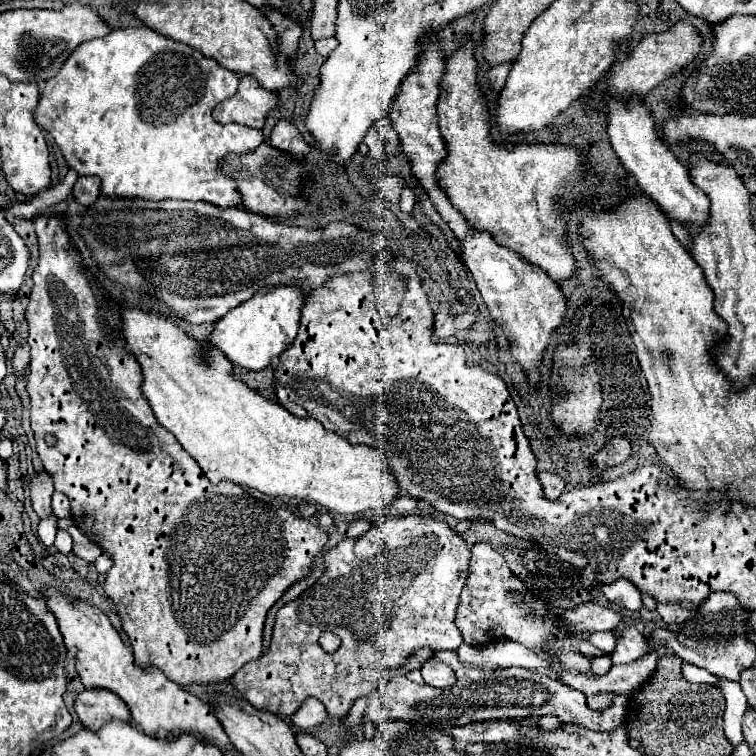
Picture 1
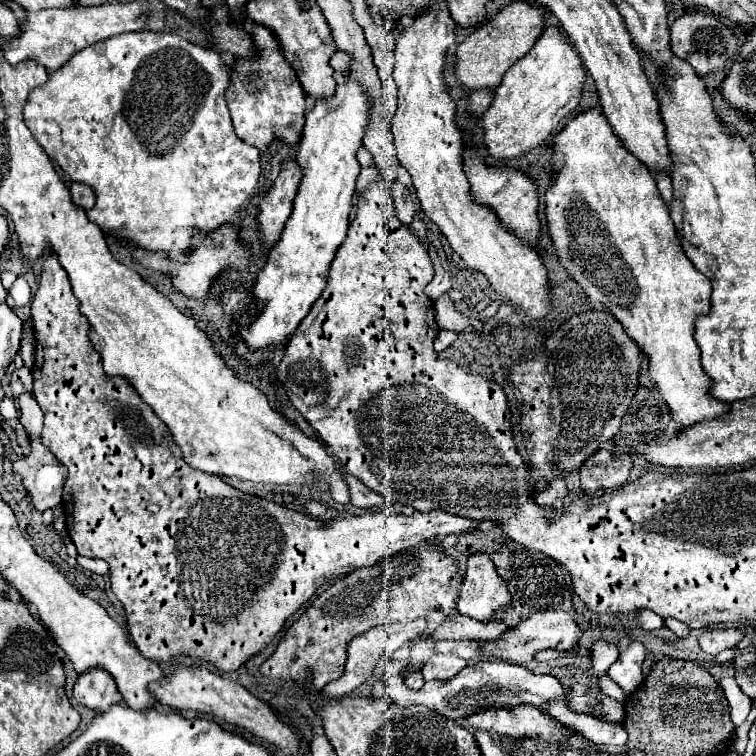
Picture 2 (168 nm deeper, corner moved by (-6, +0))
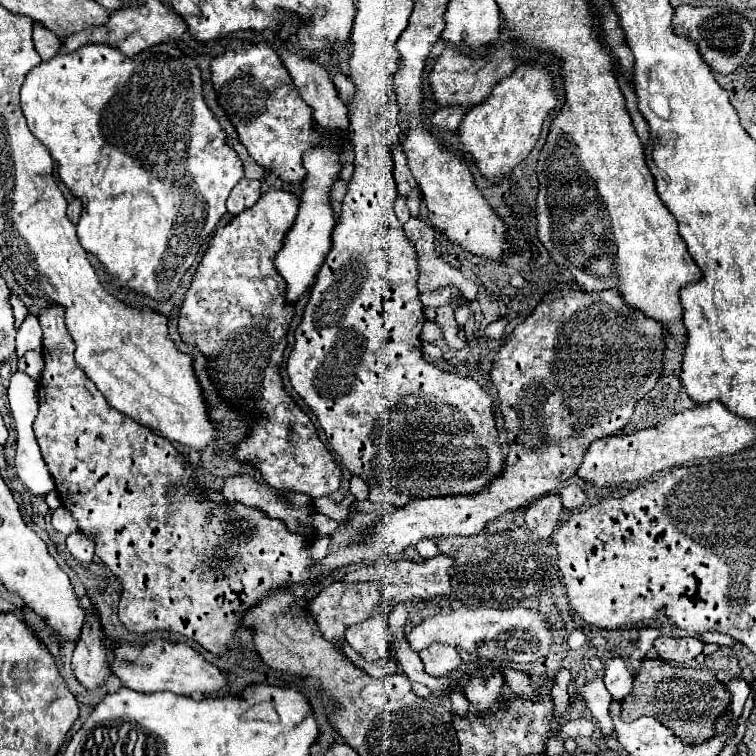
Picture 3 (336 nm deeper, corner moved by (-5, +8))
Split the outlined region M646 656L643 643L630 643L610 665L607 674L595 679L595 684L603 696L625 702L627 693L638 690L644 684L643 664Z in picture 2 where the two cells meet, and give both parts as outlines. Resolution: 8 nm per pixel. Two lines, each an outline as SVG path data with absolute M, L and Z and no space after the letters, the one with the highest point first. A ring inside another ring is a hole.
M633 641L610 665L607 675L625 691L635 692L644 684L643 664L647 653L643 643Z
M607 674L595 679L595 684L603 693L603 696L612 697L620 702L625 702L627 693L617 683L614 683Z

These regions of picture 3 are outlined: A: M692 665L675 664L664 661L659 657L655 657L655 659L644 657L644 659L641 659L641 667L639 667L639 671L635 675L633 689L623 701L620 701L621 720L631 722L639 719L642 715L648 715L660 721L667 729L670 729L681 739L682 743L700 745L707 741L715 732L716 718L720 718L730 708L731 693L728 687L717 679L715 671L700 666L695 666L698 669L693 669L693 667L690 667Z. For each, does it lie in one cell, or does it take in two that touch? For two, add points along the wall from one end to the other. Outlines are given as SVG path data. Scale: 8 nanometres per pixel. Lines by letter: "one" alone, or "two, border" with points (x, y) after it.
A: one

